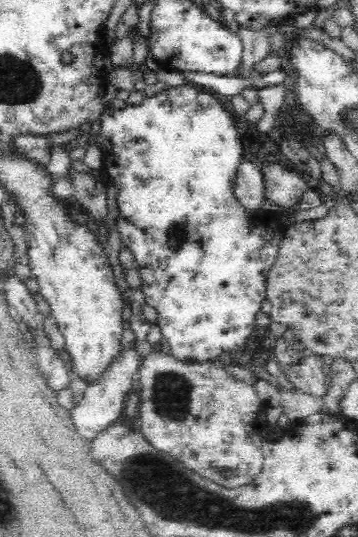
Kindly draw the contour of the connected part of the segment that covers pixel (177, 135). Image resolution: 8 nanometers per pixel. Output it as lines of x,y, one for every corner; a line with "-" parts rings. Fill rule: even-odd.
186,83
181,86
168,86
154,96
144,98
138,105
128,105
117,109
112,105
106,106
105,112
99,119
100,131
104,139
110,139
112,149
103,155
102,170
107,181
112,181
118,189
118,218
117,228
122,238
122,244
127,245
136,255
137,270
141,274
140,289
145,295
145,301
157,311
157,320
163,339
170,346
170,354
178,361
193,364
204,363
207,360
220,355
220,353
234,353
242,348
251,335
255,325
256,313
260,309
267,308
267,276
276,258
276,247
286,229
277,222
276,217
270,217
262,209
246,210
241,208
233,197
233,181
236,177
237,167
240,165
244,143
234,121
227,109
220,104
211,91
203,87
-
250,225
256,227
256,235
250,237

